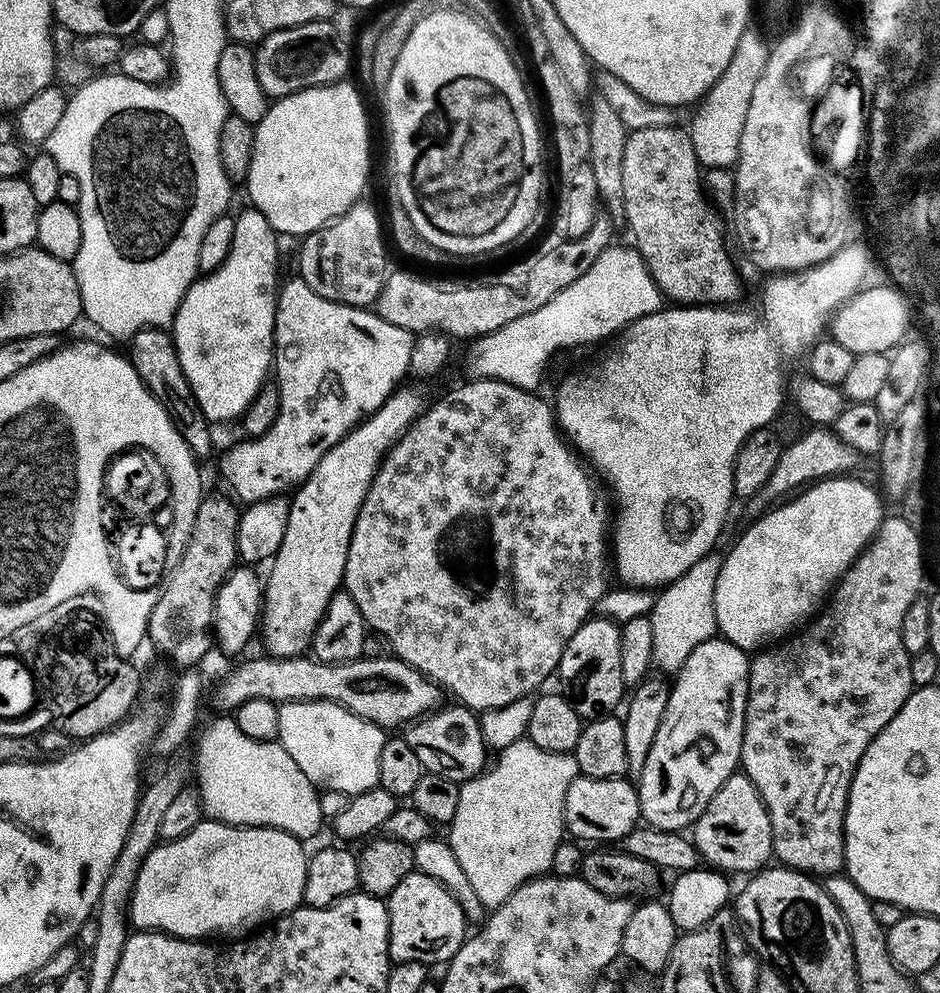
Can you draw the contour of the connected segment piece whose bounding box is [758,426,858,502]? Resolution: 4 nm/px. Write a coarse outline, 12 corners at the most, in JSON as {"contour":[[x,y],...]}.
{"contour":[[831,427],[783,449],[758,493],[776,502],[853,471],[858,453]]}

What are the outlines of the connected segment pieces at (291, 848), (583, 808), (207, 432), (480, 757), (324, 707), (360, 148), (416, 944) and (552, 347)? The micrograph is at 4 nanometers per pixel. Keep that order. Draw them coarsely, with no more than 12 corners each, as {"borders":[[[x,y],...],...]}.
{"borders":[[[201,819],[157,843],[131,927],[240,938],[304,904],[277,828]],[[578,775],[564,826],[577,841],[623,841],[641,823],[631,779]],[[140,330],[130,359],[198,458],[212,432],[164,330]],[[445,703],[402,735],[425,772],[461,785],[490,748],[477,713]],[[329,700],[279,705],[278,742],[320,790],[378,785],[385,729]],[[355,86],[277,99],[255,125],[251,207],[303,238],[357,203]],[[413,870],[388,906],[395,963],[452,960],[470,932],[440,880]],[[611,246],[532,313],[479,337],[473,373],[539,389],[555,352],[661,311],[635,247]]]}

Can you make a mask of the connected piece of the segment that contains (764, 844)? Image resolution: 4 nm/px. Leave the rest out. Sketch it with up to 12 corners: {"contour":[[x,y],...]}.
{"contour":[[732,773],[690,828],[707,867],[755,874],[773,859],[770,814]]}

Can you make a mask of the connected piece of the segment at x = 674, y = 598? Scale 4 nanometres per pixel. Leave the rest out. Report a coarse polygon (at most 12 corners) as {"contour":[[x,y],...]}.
{"contour":[[711,550],[663,587],[648,617],[652,658],[677,671],[717,635]]}

